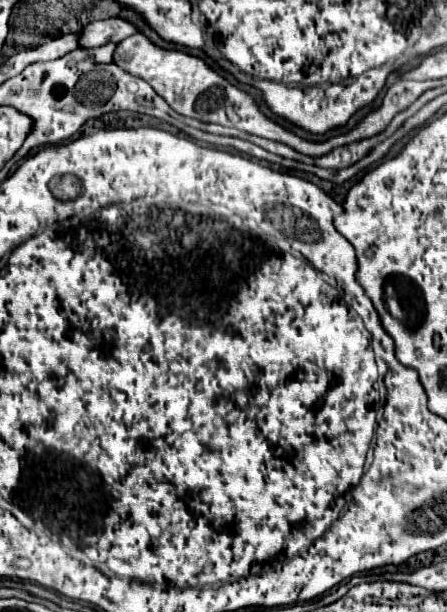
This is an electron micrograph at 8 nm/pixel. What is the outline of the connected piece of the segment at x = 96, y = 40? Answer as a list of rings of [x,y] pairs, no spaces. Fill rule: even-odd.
[[[107,18],[107,20],[89,22],[79,32],[81,34],[79,48],[99,48],[105,44],[117,44],[135,32],[137,32],[137,28],[121,18]]]

